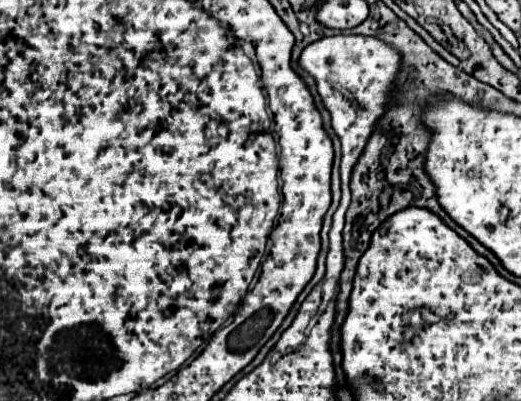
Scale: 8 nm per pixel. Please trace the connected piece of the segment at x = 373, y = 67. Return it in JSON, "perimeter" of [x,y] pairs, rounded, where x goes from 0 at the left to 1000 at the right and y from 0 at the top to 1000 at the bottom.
{"perimeter":[[[639,87],[620,92],[589,112],[574,142],[574,162],[605,197],[608,227],[620,247],[624,272],[635,282],[635,312],[647,342],[655,347],[655,499],[651,521],[639,536],[631,579],[631,626],[626,641],[626,678],[618,703],[633,691],[651,693],[660,666],[656,579],[662,561],[662,534],[674,506],[672,446],[674,421],[685,406],[720,302],[735,287],[739,262],[747,257],[743,227],[750,222],[758,187],[770,167],[770,137],[758,132],[747,112],[735,112],[724,92],[701,87]]]}

